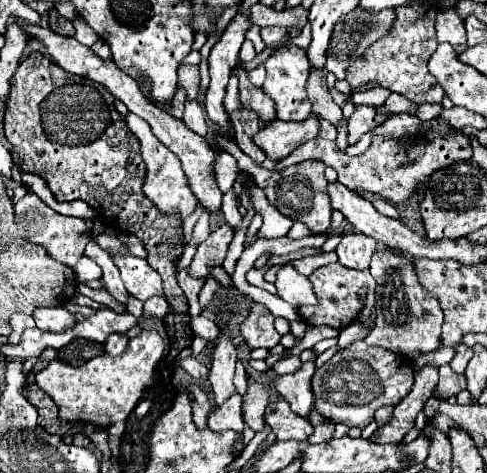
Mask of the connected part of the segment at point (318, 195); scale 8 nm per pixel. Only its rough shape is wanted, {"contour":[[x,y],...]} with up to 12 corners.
{"contour":[[217,136],[281,214],[313,234],[331,226],[325,164],[265,170]]}

